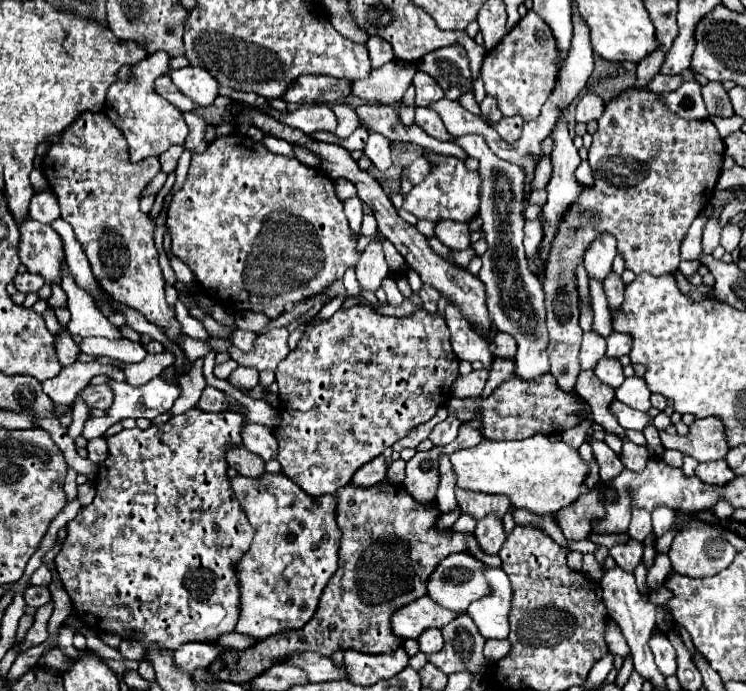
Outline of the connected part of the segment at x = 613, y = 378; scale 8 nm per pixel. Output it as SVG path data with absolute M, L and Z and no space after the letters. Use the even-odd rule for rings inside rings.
M607 354L601 358L601 362L597 362L595 366L595 376L599 376L601 382L609 384L611 388L617 388L623 384L625 376L623 376L623 366L619 362L619 358L607 358Z

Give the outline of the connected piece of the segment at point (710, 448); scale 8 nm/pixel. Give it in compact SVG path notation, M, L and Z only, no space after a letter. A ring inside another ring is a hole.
M719 418L695 420L689 426L689 434L685 438L677 434L671 436L665 430L661 430L659 434L665 448L673 448L683 454L689 454L699 462L723 460L725 454L729 452L727 432L723 430L723 422L719 422Z

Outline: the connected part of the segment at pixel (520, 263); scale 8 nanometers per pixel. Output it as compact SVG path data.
M467 134L453 140L467 156L479 160L479 216L483 218L483 232L489 244L481 256L483 266L479 278L487 290L487 306L491 320L497 330L511 334L517 340L515 374L525 380L533 380L549 370L547 358L547 326L543 306L543 284L527 270L527 258L523 248L523 226L525 226L525 174L517 164L497 158L481 134Z

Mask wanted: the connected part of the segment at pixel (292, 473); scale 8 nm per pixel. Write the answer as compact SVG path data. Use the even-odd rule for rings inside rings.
M353 306L349 310L339 310L335 312L329 320L325 322L315 322L307 328L305 336L299 340L297 348L293 352L289 352L289 356L279 364L275 376L277 376L277 384L279 384L279 406L281 406L281 424L275 428L275 438L279 442L279 464L283 466L283 474L287 478L291 478L297 486L301 486L307 494L311 496L323 496L323 494L335 494L341 486L349 484L353 474L357 472L357 468L361 468L365 462L373 460L377 454L381 454L387 446L393 446L399 438L403 438L413 426L427 422L429 418L433 418L435 410L439 406L443 406L449 398L449 390L455 382L455 378L459 376L459 360L449 344L449 328L443 320L441 314L429 314L423 308L417 310L411 316L405 318L395 318L395 316L381 316L377 312L373 312L371 306Z

